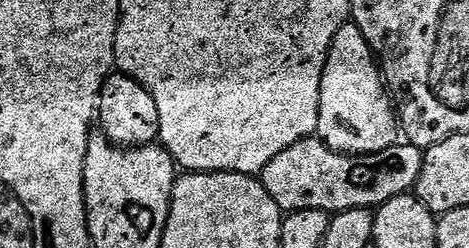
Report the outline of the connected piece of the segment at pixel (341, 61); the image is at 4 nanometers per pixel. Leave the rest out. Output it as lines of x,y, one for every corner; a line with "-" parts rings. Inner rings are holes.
355,23
343,24
341,30
337,30
337,34
333,38
321,78
318,139
324,140
335,152
366,156
368,152
380,152
390,148
392,144
396,143
400,132
397,109
383,79
380,65
375,59
375,53
372,52
369,42

